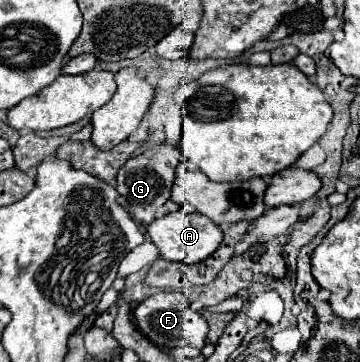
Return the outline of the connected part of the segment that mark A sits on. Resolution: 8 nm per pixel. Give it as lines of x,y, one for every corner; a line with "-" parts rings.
181,209
149,223
147,235
151,235
151,241
157,245
159,255
163,259
181,261
181,263
199,263
207,259
207,255
211,255
215,247
219,247
223,241
223,231
211,219
207,219
201,213
185,213

